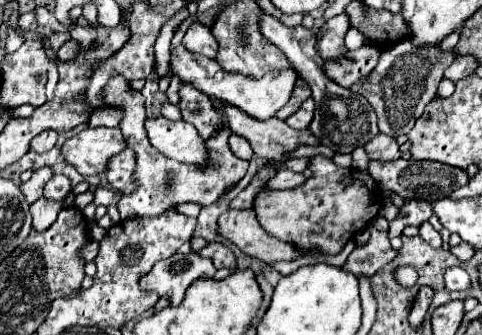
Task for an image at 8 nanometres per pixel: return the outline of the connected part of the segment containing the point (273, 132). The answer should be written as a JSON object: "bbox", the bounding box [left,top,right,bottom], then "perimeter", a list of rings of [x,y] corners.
{"bbox":[211,99,317,161],"perimeter":[[[211,99],[211,101],[213,101],[215,111],[227,117],[227,123],[229,123],[231,131],[237,133],[237,135],[241,135],[241,137],[245,137],[245,139],[251,143],[255,155],[259,155],[259,157],[263,157],[263,159],[269,159],[269,161],[271,161],[271,159],[273,159],[273,161],[283,161],[281,155],[283,155],[285,151],[293,151],[293,149],[299,147],[299,145],[317,145],[317,139],[315,139],[313,135],[309,135],[309,131],[291,129],[285,121],[281,121],[281,119],[277,119],[277,117],[271,117],[271,119],[261,121],[261,119],[255,119],[255,117],[247,115],[245,111],[241,111],[241,109],[235,107],[235,105],[223,103],[221,99]]]}

